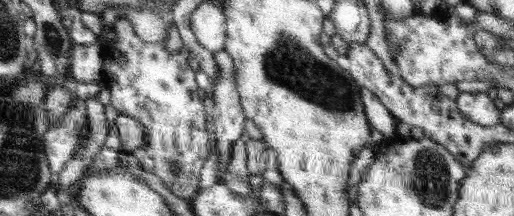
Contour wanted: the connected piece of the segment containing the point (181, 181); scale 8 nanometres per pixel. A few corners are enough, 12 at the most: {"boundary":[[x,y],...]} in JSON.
{"boundary":[[127,17],[103,61],[111,106],[144,125],[129,153],[181,199],[210,156],[188,65]]}

